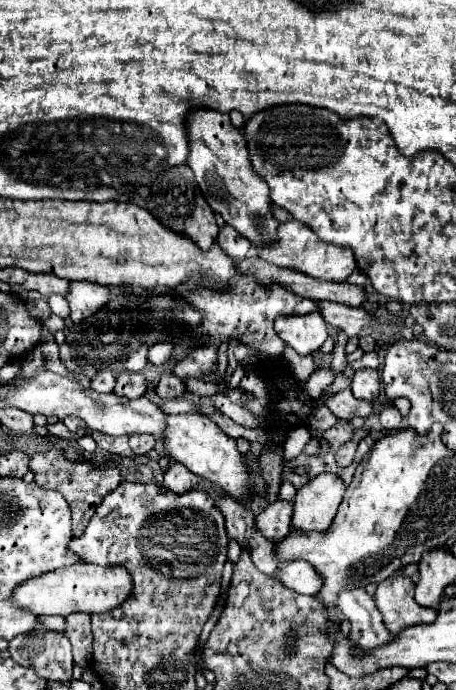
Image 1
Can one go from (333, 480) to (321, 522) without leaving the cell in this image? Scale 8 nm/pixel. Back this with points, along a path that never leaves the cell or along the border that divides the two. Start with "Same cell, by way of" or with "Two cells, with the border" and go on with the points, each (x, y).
Same cell, by way of (323, 500)

